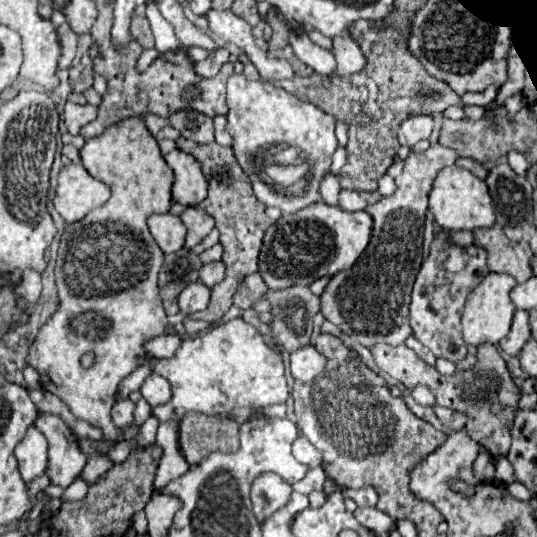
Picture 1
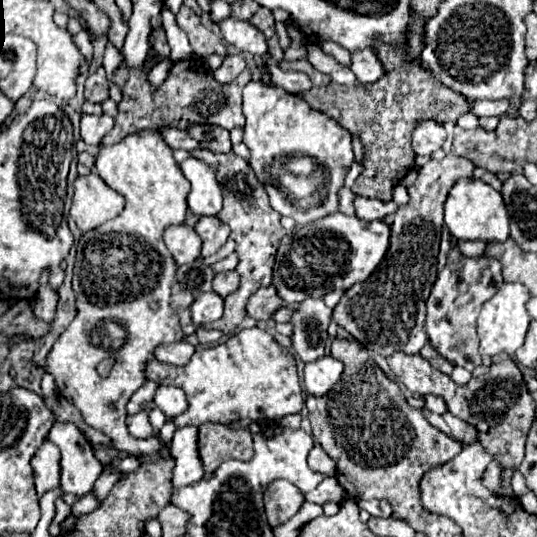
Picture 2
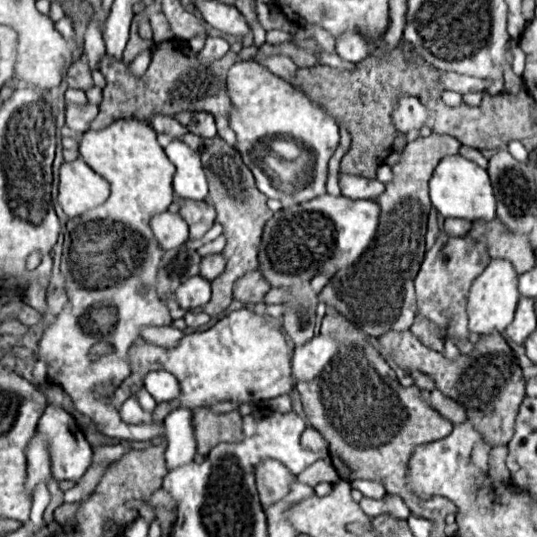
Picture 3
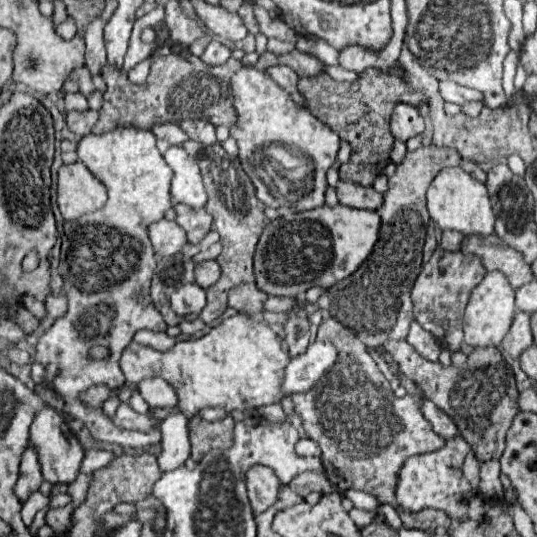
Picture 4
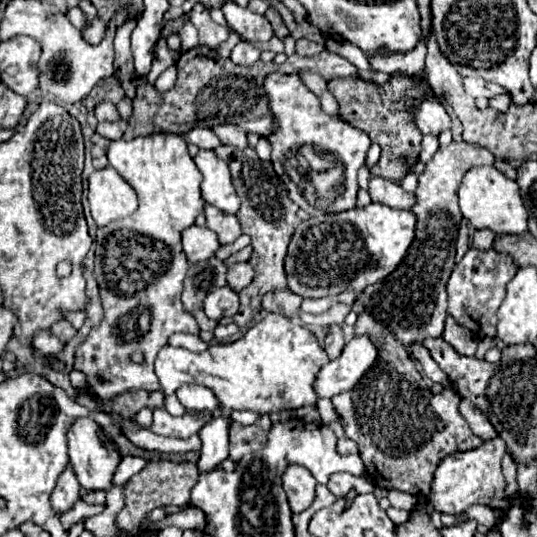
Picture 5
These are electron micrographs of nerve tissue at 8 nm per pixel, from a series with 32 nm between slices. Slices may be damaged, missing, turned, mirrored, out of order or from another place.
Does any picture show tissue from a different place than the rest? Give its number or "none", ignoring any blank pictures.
none

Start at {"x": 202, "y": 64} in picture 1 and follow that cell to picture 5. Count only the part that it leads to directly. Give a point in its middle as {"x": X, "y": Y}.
{"x": 245, "y": 55}

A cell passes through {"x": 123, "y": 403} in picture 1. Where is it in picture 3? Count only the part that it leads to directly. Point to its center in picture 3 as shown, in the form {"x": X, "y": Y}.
{"x": 132, "y": 413}

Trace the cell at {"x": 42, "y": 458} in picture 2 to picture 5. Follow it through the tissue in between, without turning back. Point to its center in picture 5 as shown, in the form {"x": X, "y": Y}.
{"x": 67, "y": 492}

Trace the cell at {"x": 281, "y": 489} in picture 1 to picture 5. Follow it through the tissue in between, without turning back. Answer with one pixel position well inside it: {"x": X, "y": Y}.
{"x": 299, "y": 483}

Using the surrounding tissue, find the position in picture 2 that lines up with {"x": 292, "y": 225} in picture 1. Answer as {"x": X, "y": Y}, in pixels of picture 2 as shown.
{"x": 308, "y": 235}

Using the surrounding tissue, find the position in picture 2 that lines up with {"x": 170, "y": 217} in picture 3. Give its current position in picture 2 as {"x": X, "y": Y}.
{"x": 184, "y": 233}

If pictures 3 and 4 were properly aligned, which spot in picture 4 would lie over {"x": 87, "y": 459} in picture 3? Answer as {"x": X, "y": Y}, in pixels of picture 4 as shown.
{"x": 80, "y": 463}

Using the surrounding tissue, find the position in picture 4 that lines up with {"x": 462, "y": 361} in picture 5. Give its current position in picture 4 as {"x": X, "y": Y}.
{"x": 426, "y": 363}

